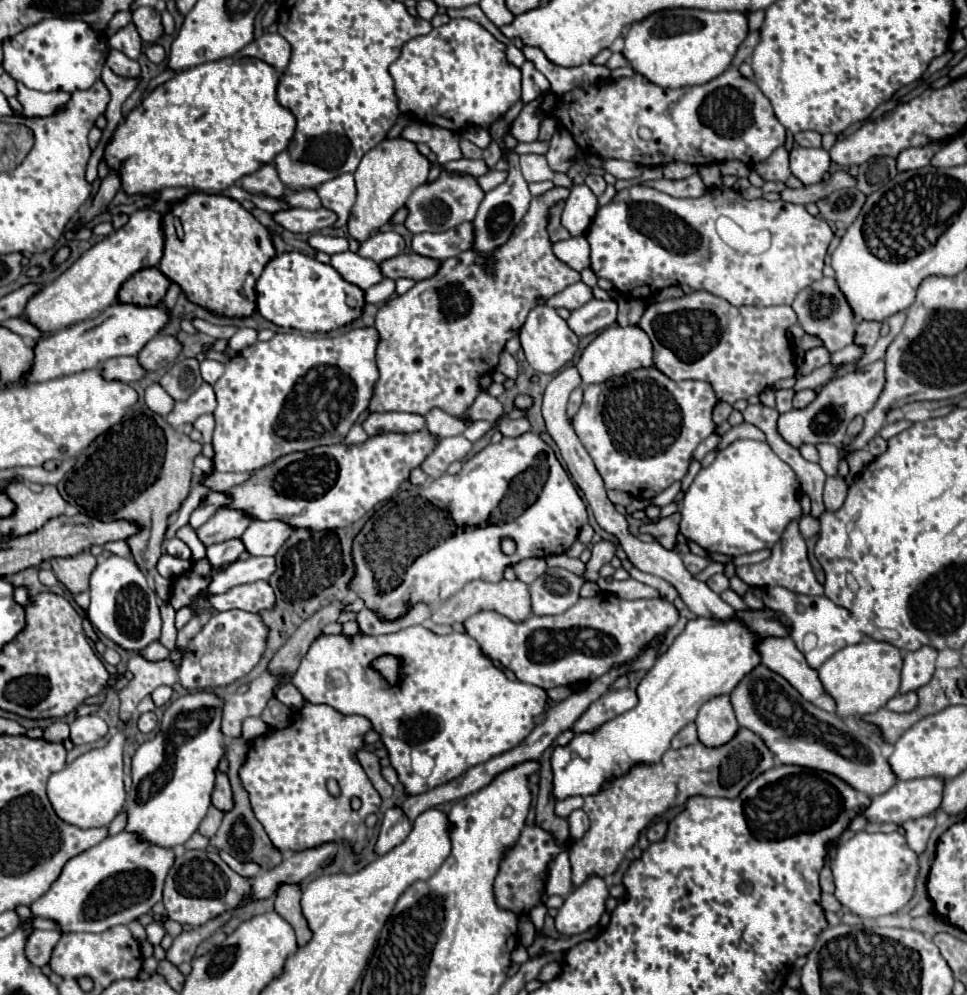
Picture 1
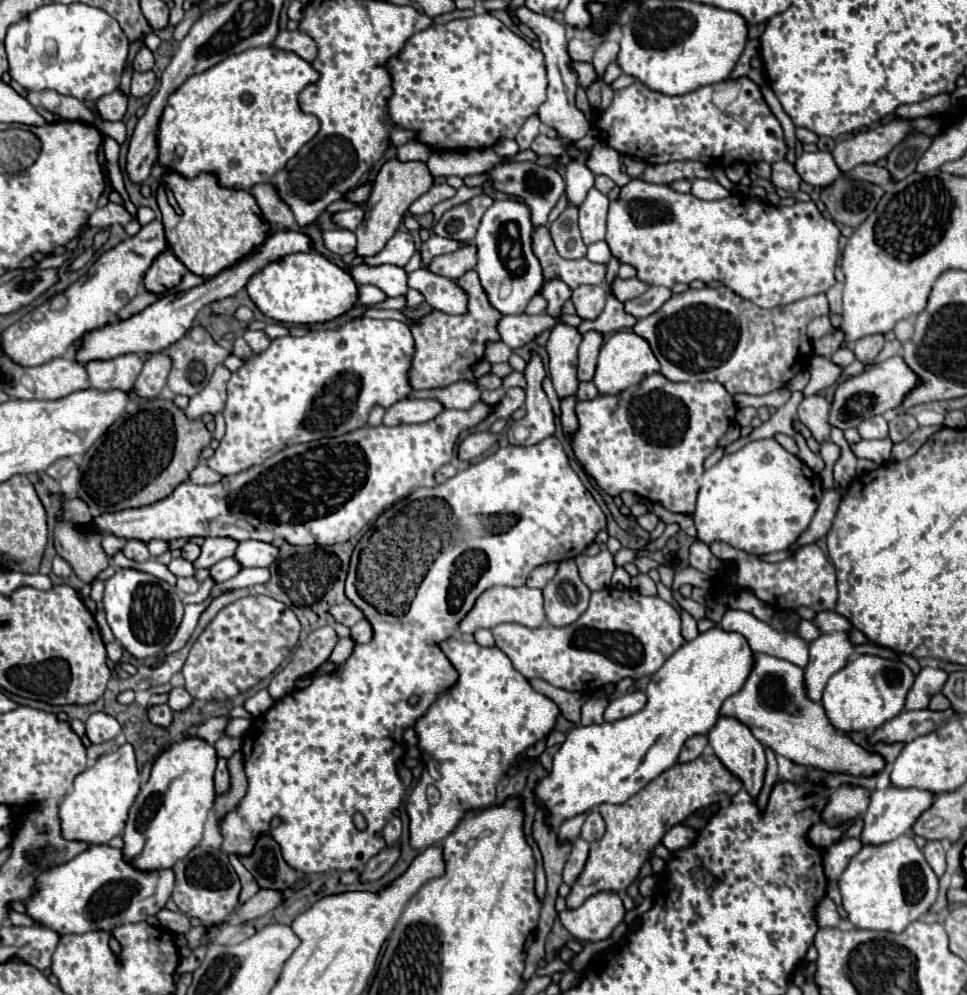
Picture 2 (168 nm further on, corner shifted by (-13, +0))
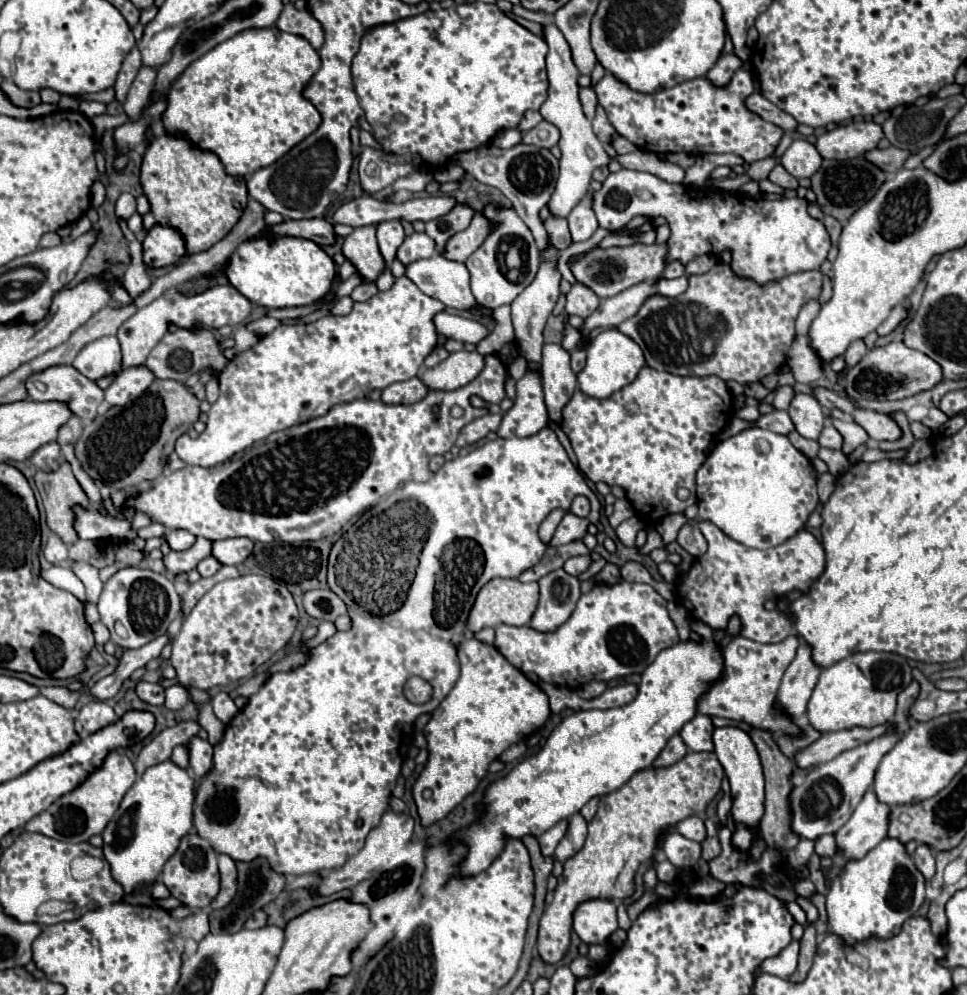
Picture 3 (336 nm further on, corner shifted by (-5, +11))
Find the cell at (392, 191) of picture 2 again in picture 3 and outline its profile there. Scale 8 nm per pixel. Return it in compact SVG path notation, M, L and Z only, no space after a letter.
M359 226L343 240L343 254L349 258L365 282L375 282L385 270L385 260L379 254L375 240L377 226Z

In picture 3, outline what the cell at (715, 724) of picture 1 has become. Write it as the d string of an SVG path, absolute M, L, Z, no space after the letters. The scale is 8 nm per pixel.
M737 726L715 728L713 730L713 744L715 744L715 754L721 762L721 766L725 768L725 776L729 778L729 784L731 784L731 796L733 796L731 814L733 814L735 826L737 826L737 830L733 832L733 844L739 850L749 850L751 840L753 840L753 832L763 816L763 800L765 800L763 768L761 768L757 748L753 746L753 740L749 738L749 734Z

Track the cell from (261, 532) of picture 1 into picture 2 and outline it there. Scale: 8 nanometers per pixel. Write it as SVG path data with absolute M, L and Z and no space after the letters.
M241 541L233 559L241 567L269 567L277 559L277 555L277 547L265 545L263 541Z

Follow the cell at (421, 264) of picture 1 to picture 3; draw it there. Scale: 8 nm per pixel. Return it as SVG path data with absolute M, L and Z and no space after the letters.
M477 212L467 230L457 232L453 238L449 238L441 256L449 258L449 260L455 260L455 262L465 262L481 246L481 242L489 234L489 230L491 230L489 222L483 218L483 214Z

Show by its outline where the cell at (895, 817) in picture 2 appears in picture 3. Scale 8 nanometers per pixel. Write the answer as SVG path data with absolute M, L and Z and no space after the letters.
M873 790L865 792L865 798L861 798L853 816L835 834L843 860L863 858L887 836L889 810L891 806L877 802L877 794L873 794Z

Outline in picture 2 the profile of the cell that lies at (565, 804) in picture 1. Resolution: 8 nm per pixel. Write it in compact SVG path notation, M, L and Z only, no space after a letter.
M583 813L583 815L577 815L577 817L569 819L569 821L565 821L565 823L557 829L557 839L559 839L559 843L573 843L573 841L579 837L579 833L581 833L581 825L583 825L585 817L587 817L587 815Z

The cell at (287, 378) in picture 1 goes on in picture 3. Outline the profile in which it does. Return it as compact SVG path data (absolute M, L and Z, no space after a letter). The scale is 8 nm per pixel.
M401 276L401 278L395 280L395 284L391 286L391 290L387 290L387 292L377 292L377 294L375 294L371 300L367 300L367 302L355 302L353 310L351 310L347 316L325 316L325 318L319 318L317 322L311 322L311 324L287 324L287 326L277 326L271 334L259 338L259 342L257 342L253 348L249 348L249 350L237 354L237 356L225 366L225 370L219 374L219 398L217 398L217 402L211 406L211 410L209 410L207 414L201 413L200 415L200 420L204 423L207 422L205 432L199 434L199 438L195 438L195 440L181 440L180 436L175 440L174 452L185 464L189 464L189 466L211 468L211 466L217 466L217 464L229 460L229 458L235 456L237 452L241 452L241 450L253 446L255 442L265 440L269 434L273 434L273 432L277 432L277 430L287 430L289 426L297 426L297 424L309 422L309 420L313 420L313 418L317 418L317 416L327 414L327 412L329 412L333 406L337 406L337 404L345 404L345 402L351 402L351 400L365 398L371 390L383 390L383 388L389 386L389 384L415 378L417 372L419 372L419 368L423 366L423 360L425 360L425 358L429 356L429 352L437 346L437 330L435 330L435 326L433 326L433 316L435 316L437 312L441 312L441 310L445 310L445 306L443 306L439 300L429 298L429 296L423 294L409 278Z

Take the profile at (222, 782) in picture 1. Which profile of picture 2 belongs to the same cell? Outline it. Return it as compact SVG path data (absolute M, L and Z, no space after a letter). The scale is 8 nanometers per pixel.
M217 757L217 769L215 769L215 793L225 793L229 789L229 771L223 757Z

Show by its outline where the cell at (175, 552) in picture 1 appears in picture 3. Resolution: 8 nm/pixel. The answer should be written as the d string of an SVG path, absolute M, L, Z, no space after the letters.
M169 530L167 532L167 542L171 546L171 550L187 550L193 546L195 536L187 530Z

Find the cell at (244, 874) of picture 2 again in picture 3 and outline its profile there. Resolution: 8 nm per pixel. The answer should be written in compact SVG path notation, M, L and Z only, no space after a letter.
M219 854L219 872L221 872L221 892L213 900L211 908L225 908L233 900L233 894L237 892L237 868L233 858L227 854Z

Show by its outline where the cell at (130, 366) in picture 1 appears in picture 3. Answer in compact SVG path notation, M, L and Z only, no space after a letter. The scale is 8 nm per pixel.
M115 336L93 340L89 346L81 348L81 354L77 354L77 358L73 360L73 366L89 380L117 376L121 372L119 340Z

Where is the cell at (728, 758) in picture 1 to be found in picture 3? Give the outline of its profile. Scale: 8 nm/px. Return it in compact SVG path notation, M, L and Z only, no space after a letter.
M687 752L673 766L637 772L623 788L599 798L599 810L589 822L585 846L565 862L555 898L539 922L537 950L541 958L555 964L563 958L571 940L571 914L589 898L627 898L633 894L633 876L641 862L657 852L657 836L687 816L701 814L719 792L725 772L713 752Z

